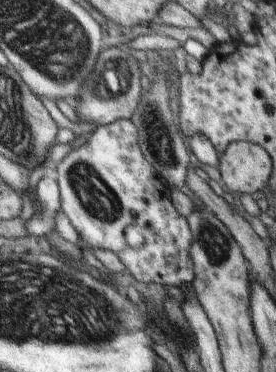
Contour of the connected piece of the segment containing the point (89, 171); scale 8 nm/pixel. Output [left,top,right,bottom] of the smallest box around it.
[57,119,195,286]

